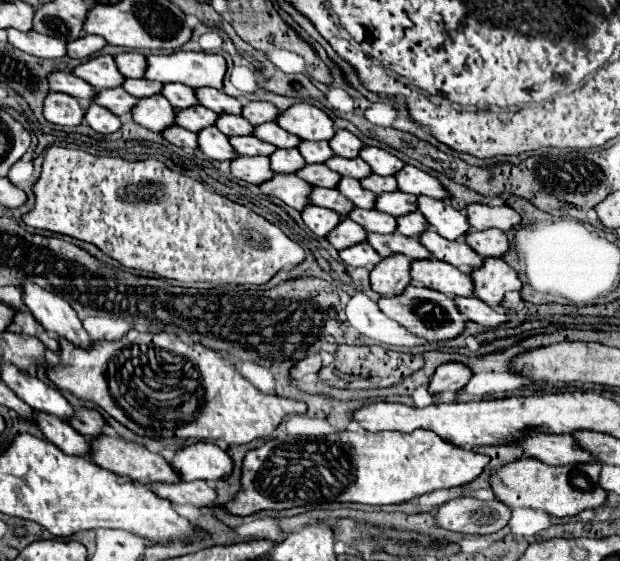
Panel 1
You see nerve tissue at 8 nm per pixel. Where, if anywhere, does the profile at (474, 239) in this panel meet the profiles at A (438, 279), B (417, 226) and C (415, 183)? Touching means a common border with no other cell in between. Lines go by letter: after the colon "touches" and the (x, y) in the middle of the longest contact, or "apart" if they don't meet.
A: apart
B: apart
C: apart

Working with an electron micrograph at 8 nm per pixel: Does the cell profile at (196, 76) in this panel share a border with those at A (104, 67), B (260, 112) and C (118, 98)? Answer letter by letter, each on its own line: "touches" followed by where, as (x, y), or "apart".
A: apart
B: apart
C: apart

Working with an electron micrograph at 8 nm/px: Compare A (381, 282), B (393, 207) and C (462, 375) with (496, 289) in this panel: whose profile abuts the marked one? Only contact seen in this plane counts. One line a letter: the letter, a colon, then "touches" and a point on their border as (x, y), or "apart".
A: apart
B: apart
C: apart

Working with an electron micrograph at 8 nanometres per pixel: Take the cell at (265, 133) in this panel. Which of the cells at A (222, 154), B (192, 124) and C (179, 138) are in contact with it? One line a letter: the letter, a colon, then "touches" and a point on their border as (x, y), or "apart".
A: apart
B: apart
C: apart

